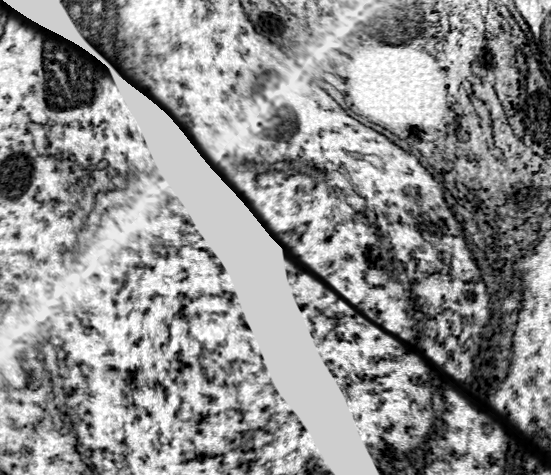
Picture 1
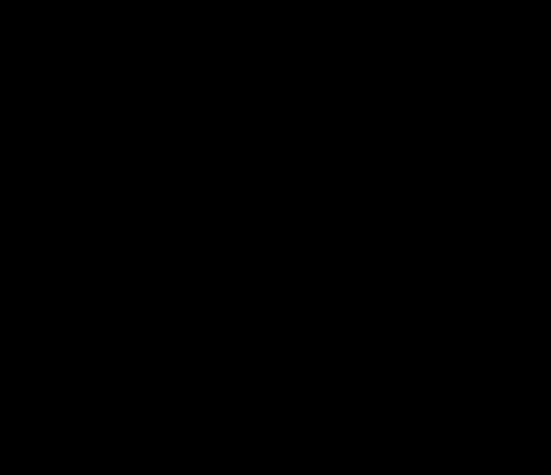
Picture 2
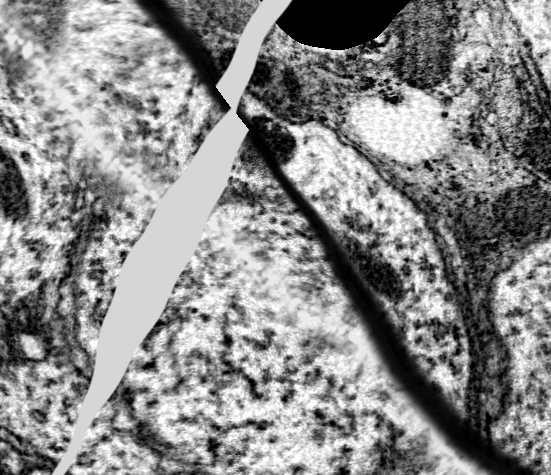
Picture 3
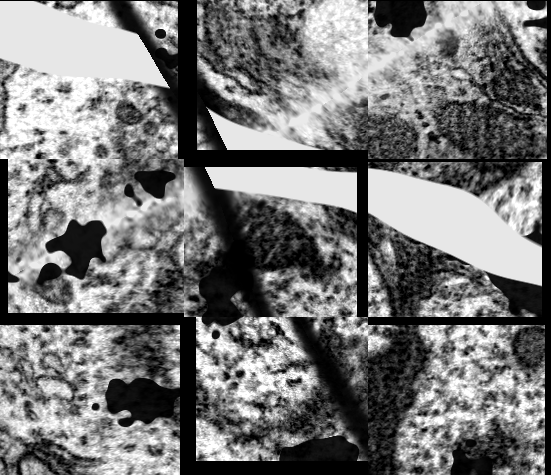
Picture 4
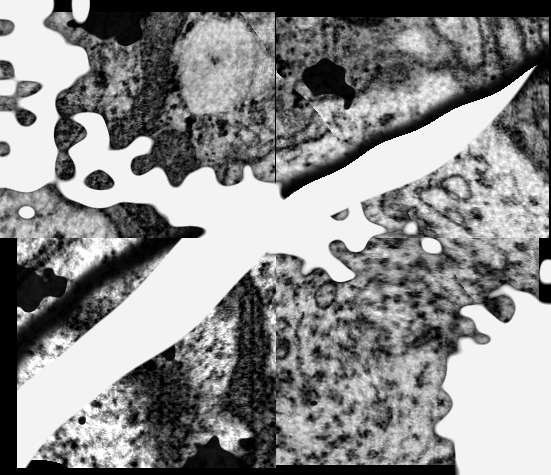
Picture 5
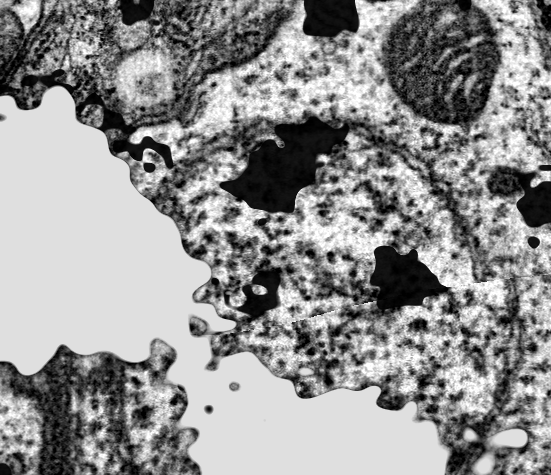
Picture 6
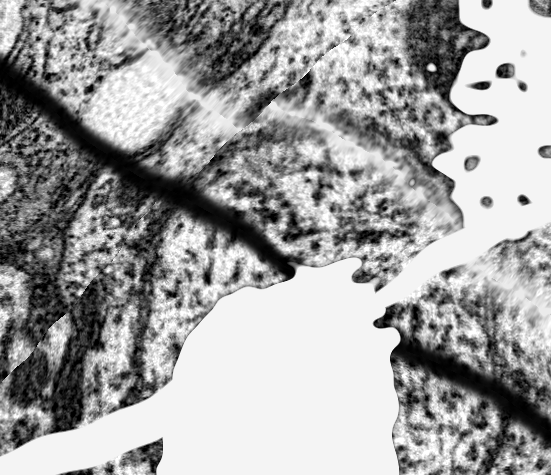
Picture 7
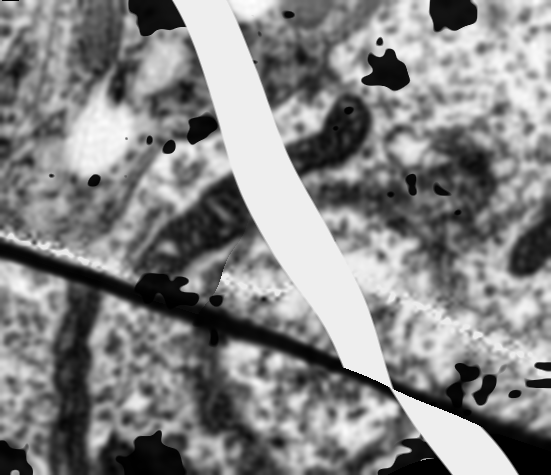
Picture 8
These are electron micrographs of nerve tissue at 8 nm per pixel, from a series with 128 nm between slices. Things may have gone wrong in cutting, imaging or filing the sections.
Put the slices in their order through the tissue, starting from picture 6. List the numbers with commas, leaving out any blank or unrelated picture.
6, 7, 1, 3, 8, 4, 5

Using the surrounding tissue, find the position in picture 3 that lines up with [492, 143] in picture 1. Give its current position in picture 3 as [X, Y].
[493, 170]

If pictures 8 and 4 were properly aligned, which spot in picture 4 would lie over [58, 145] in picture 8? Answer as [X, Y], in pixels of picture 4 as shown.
[409, 94]

